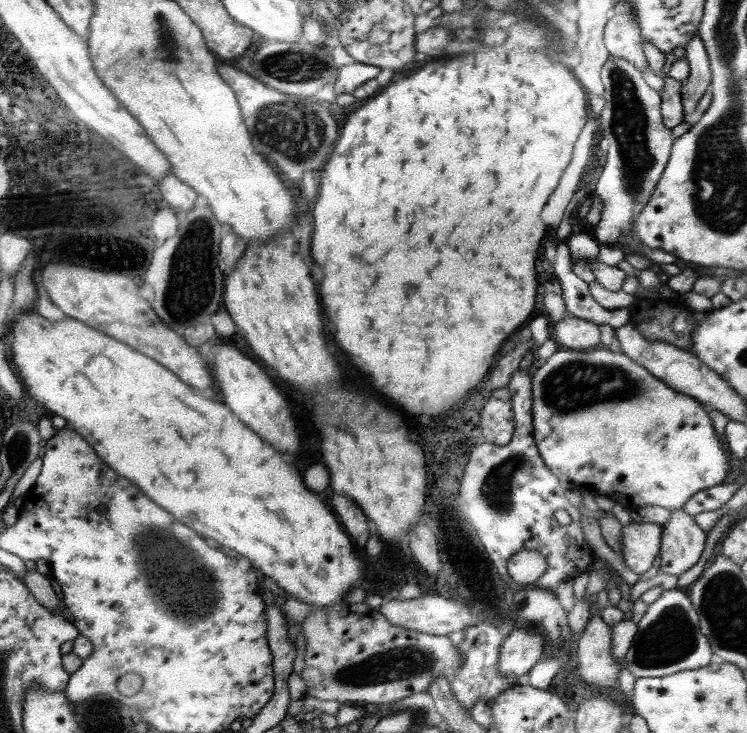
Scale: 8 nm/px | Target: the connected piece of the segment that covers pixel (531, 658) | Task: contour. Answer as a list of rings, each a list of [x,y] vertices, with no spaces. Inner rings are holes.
[[[514,630],[504,639],[500,649],[499,673],[506,678],[524,681],[529,670],[540,660],[545,651],[544,634],[537,630]]]

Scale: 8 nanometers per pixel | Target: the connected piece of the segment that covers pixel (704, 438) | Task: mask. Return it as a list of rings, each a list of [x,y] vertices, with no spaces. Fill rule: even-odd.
[[[602,347],[588,351],[558,350],[548,360],[540,362],[539,365],[536,374],[531,378],[534,440],[542,461],[545,462],[550,472],[566,487],[588,490],[596,495],[608,495],[616,503],[622,503],[629,510],[636,510],[640,506],[651,504],[652,506],[658,505],[672,511],[683,508],[686,501],[690,500],[690,497],[694,496],[696,492],[720,483],[724,484],[723,480],[726,478],[727,470],[730,468],[728,456],[726,456],[723,445],[720,443],[718,435],[716,435],[712,419],[708,417],[709,409],[695,398],[668,387],[663,381],[648,372],[646,368],[626,357],[623,353],[612,352]]]

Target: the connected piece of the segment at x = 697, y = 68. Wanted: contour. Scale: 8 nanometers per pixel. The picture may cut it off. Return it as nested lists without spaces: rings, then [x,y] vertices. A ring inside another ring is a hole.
[[[699,34],[690,39],[685,46],[685,59],[689,64],[689,75],[682,82],[681,95],[684,110],[683,121],[688,122],[688,117],[696,111],[700,99],[711,86],[711,68],[708,53]]]

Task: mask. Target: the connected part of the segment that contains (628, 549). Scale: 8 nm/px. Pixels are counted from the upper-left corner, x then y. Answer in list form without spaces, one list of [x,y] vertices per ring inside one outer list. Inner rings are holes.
[[[632,521],[623,527],[621,552],[626,566],[636,574],[644,574],[656,560],[661,547],[663,526]]]

